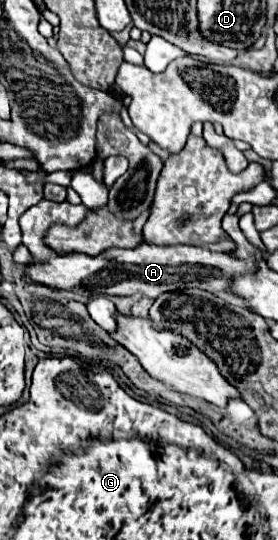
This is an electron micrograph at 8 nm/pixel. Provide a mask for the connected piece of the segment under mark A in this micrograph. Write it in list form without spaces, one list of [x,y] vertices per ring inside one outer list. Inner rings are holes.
[[[41,200],[39,204],[31,206],[19,220],[21,232],[23,232],[23,244],[33,252],[33,258],[37,264],[29,264],[27,272],[29,278],[33,278],[39,284],[59,288],[59,290],[71,290],[81,296],[95,296],[95,294],[107,294],[107,296],[129,296],[129,294],[143,294],[149,298],[157,298],[165,292],[181,292],[187,288],[201,288],[207,292],[221,292],[229,288],[229,280],[235,274],[245,274],[255,268],[257,260],[261,258],[261,252],[257,252],[245,238],[239,228],[239,216],[227,214],[223,218],[223,230],[227,236],[237,244],[235,258],[229,254],[215,254],[207,248],[199,246],[149,246],[141,244],[141,248],[135,250],[119,250],[113,248],[113,252],[103,252],[101,256],[53,256],[49,248],[45,248],[45,232],[51,224],[67,224],[77,226],[85,218],[87,208],[83,204],[69,204],[69,202],[49,202]]]

